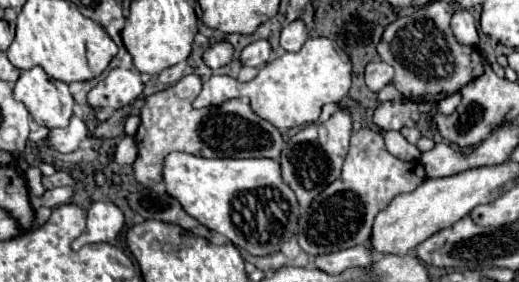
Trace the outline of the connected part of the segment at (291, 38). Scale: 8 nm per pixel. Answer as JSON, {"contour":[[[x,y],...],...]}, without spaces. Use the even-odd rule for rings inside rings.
{"contour":[[[292,21],[290,25],[286,25],[286,27],[282,29],[280,45],[282,45],[286,51],[300,51],[306,39],[308,39],[308,31],[306,31],[304,23],[302,23],[302,21]]]}

